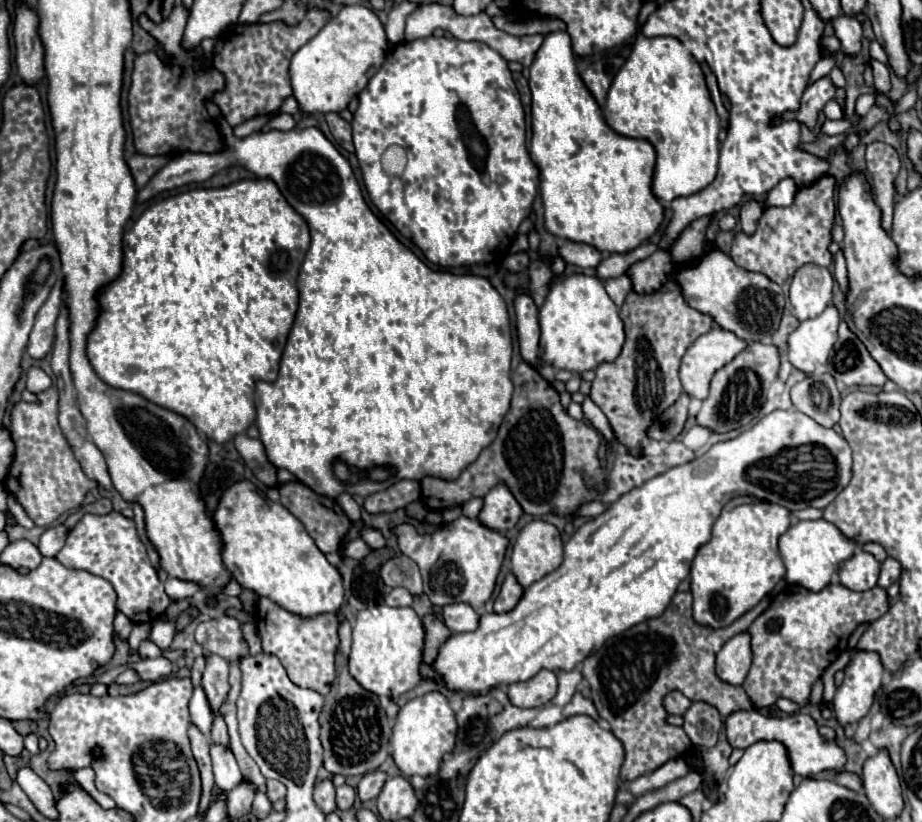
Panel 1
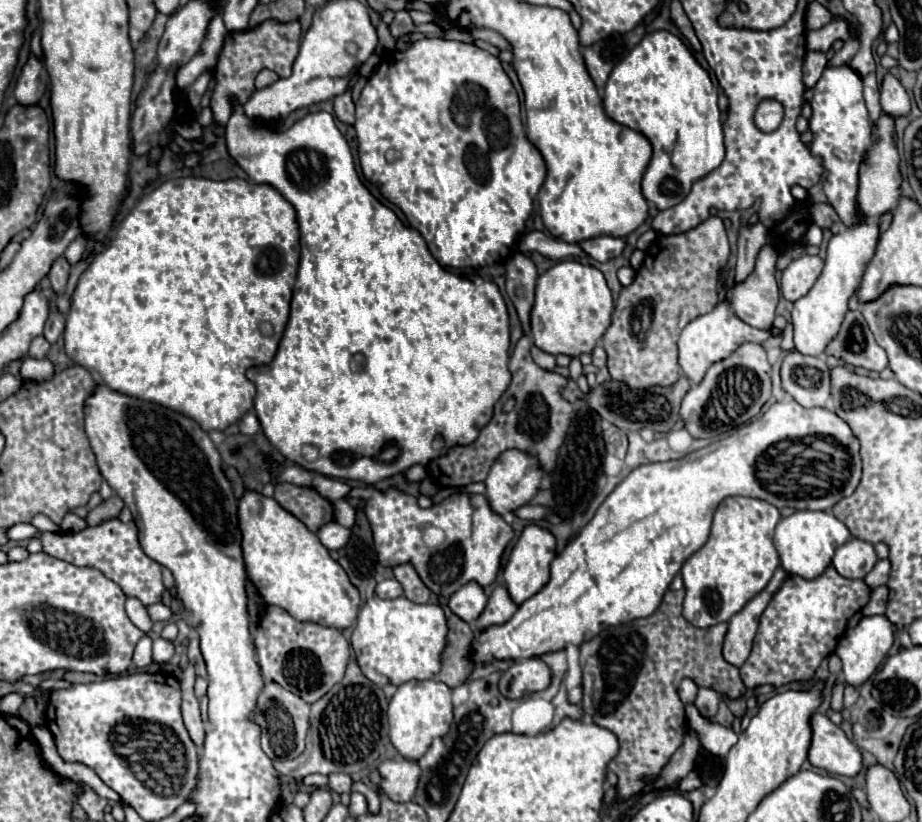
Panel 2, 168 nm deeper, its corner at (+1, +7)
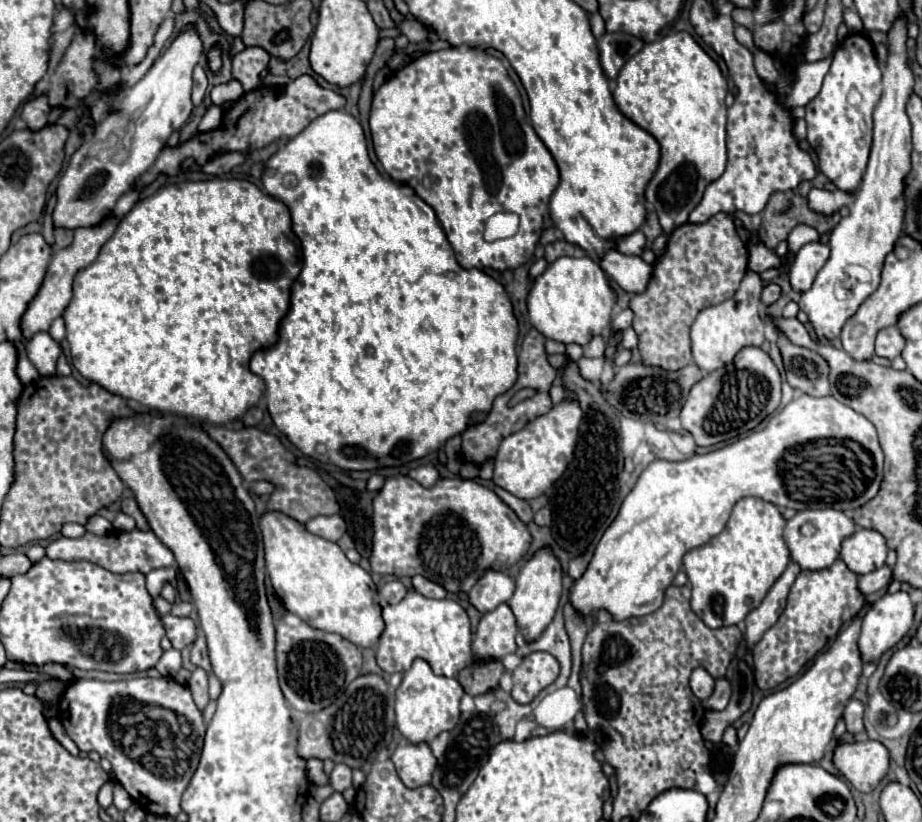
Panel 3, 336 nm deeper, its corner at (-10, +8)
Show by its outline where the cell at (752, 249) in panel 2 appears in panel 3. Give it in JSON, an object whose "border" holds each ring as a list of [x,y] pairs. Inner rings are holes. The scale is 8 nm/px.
{"border":[[[749,270],[733,298],[699,312],[697,320],[691,326],[691,346],[693,346],[693,362],[703,372],[709,374],[725,364],[731,364],[735,354],[745,346],[761,346],[765,342],[765,336],[763,336],[765,326],[759,316],[761,288],[763,288],[761,274]]]}

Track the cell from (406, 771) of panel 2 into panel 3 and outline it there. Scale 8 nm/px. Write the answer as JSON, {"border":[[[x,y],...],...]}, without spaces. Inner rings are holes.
{"border":[[[405,744],[397,746],[391,756],[397,776],[407,788],[421,788],[431,782],[431,774],[435,770],[435,756],[431,754],[429,744]]]}

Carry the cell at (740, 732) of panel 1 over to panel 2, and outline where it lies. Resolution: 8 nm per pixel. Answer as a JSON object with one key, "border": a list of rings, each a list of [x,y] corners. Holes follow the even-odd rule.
{"border":[[[822,713],[812,717],[812,729],[814,735],[808,753],[810,763],[832,775],[856,777],[862,769],[862,753],[844,731]]]}

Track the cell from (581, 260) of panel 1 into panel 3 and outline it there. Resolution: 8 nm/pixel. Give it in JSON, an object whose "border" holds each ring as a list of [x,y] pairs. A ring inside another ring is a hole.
{"border":[[[633,232],[629,236],[623,236],[617,240],[615,244],[615,250],[619,250],[621,254],[635,254],[635,256],[641,256],[645,248],[645,236],[641,232]]]}

